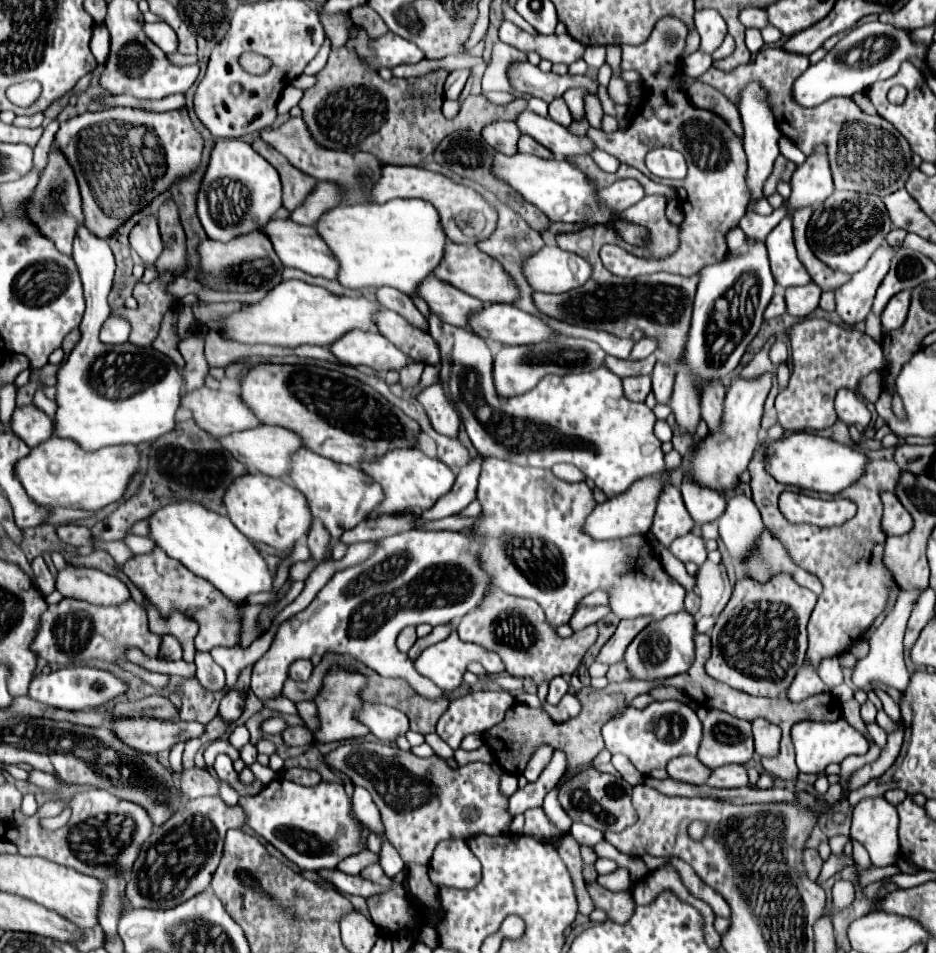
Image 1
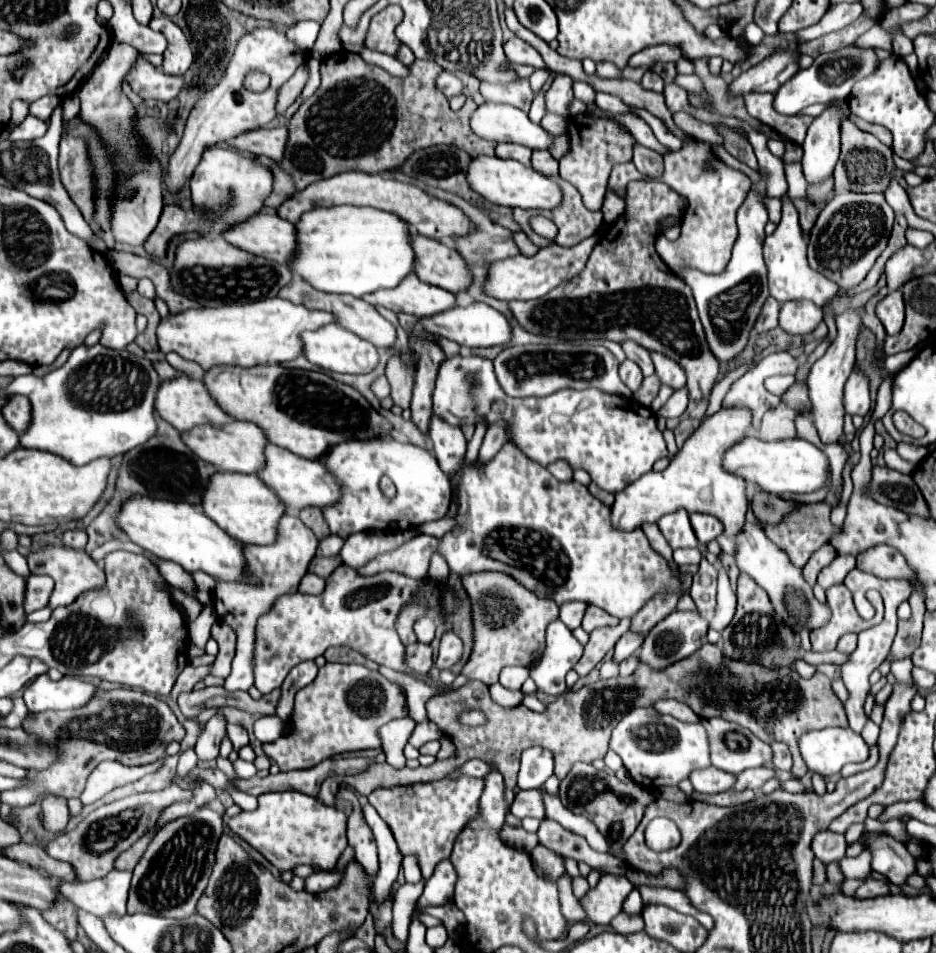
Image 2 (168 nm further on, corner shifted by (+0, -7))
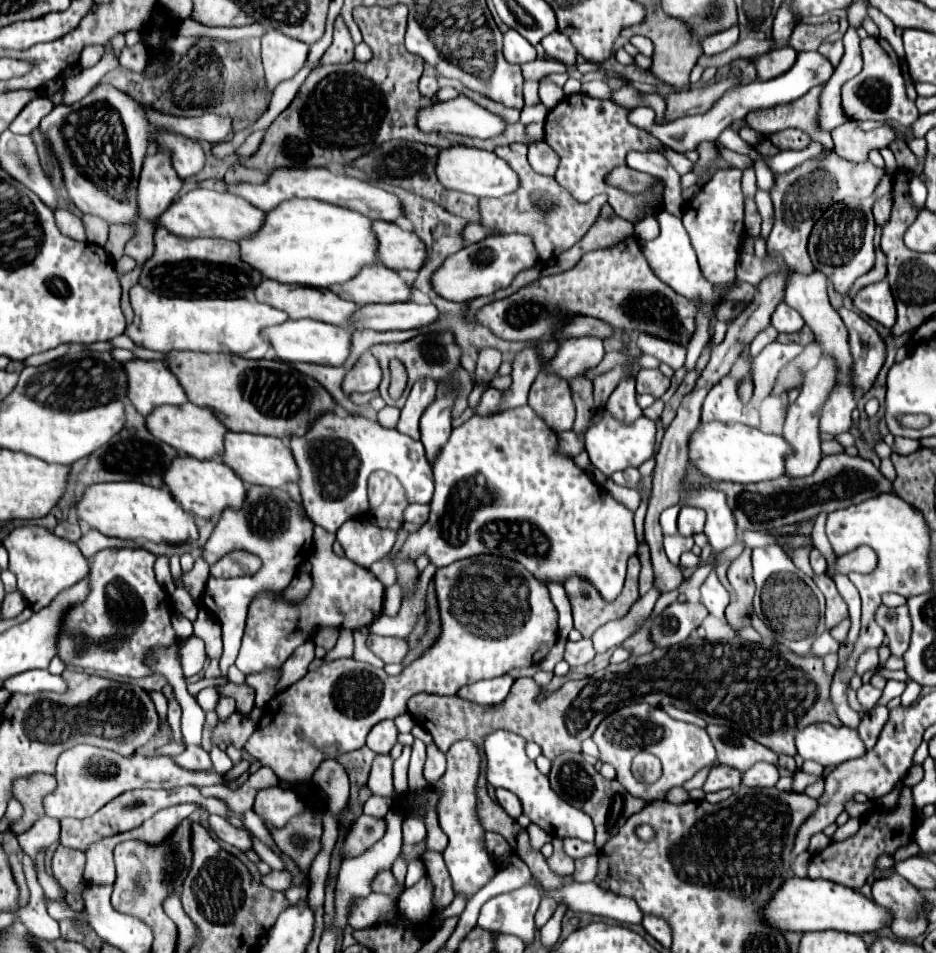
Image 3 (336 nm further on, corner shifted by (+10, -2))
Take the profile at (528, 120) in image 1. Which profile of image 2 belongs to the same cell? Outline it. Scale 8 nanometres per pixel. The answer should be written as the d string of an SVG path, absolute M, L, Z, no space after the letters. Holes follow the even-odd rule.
M480 104L470 116L470 128L476 136L480 136L484 140L514 142L514 144L528 146L532 150L546 150L552 144L552 136L548 132L542 132L540 124L530 122L526 112L522 112L514 106L508 106L508 104Z

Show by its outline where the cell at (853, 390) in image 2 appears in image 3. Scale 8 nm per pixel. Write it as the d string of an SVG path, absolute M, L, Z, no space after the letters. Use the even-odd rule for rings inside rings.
M840 309L838 311L846 329L848 329L848 343L850 343L850 355L852 355L852 371L848 377L848 387L854 393L854 399L858 401L874 383L884 357L884 341L880 335L864 321L858 313Z

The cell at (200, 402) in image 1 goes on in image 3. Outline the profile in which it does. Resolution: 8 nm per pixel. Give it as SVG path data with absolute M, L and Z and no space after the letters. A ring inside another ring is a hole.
M134 359L124 363L124 367L128 367L128 397L134 403L134 407L142 413L142 415L150 415L156 407L162 405L184 405L188 403L188 397L180 385L180 381L176 379L176 375L168 369L166 363L162 361L142 361L142 359Z

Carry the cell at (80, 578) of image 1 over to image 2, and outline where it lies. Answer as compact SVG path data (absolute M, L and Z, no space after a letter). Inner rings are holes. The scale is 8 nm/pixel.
M46 544L40 550L34 550L26 556L28 568L32 574L48 574L54 580L54 590L48 600L48 608L54 610L56 606L68 606L72 604L82 592L98 588L104 584L104 570L84 552L84 550L70 550L66 546L54 546Z

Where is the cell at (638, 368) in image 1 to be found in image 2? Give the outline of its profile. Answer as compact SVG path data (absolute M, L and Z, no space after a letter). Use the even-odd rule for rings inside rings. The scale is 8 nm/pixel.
M625 340L620 343L620 345L626 353L626 357L639 365L644 376L654 374L654 364L652 364L652 360L650 360L650 352L648 352L646 348L643 348L636 342L630 340Z

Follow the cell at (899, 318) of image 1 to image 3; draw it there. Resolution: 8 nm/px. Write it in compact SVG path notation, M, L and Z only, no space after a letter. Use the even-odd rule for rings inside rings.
M886 281L872 283L864 289L858 291L858 295L852 299L854 307L868 315L870 319L878 321L886 329L892 329L896 323L896 307L894 307L894 297L890 291L890 285Z

